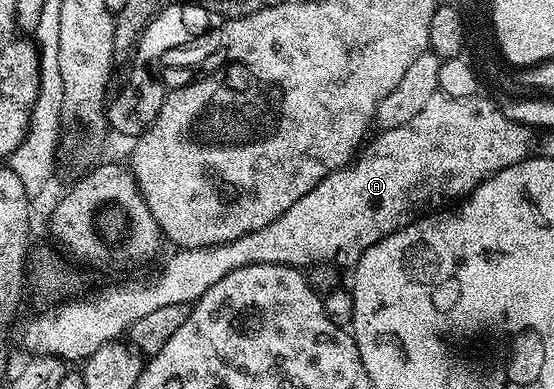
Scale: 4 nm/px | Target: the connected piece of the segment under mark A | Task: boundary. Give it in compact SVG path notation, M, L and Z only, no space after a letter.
M439 91L426 99L422 111L418 111L414 119L402 123L402 127L385 129L378 135L376 138L373 136L357 152L351 163L322 179L322 183L302 195L302 199L298 199L298 203L294 203L290 211L274 219L274 223L266 223L266 227L252 231L250 235L242 235L242 239L234 239L230 243L197 249L177 248L176 254L161 267L160 274L153 281L114 285L102 290L97 297L84 297L81 301L64 299L56 303L53 309L44 309L41 313L34 314L20 333L25 351L28 355L60 357L65 363L83 363L90 355L94 355L94 351L98 351L98 347L123 338L130 326L138 323L138 319L158 311L158 307L171 307L174 303L191 306L202 295L206 295L206 291L210 291L214 283L218 283L218 279L226 279L226 275L230 275L230 271L238 271L238 267L262 263L297 267L315 266L317 263L355 266L360 256L374 247L374 243L386 239L386 235L414 223L420 217L437 212L445 203L459 202L487 177L493 177L495 173L514 163L525 161L534 149L533 130L508 119L501 106L497 103L495 105L490 98L483 95L451 97Z

